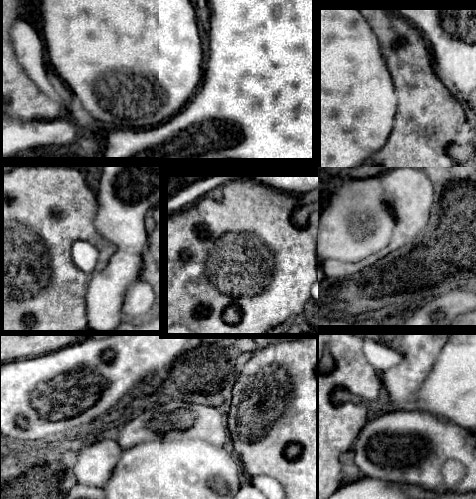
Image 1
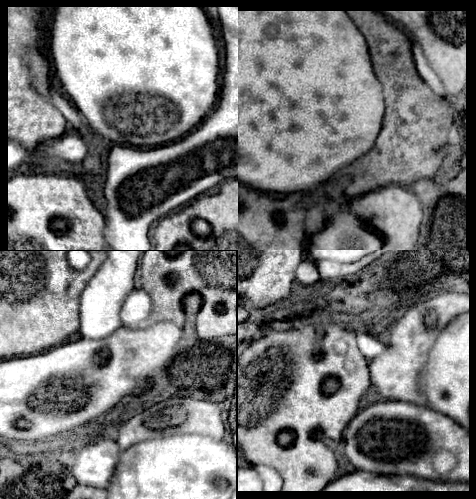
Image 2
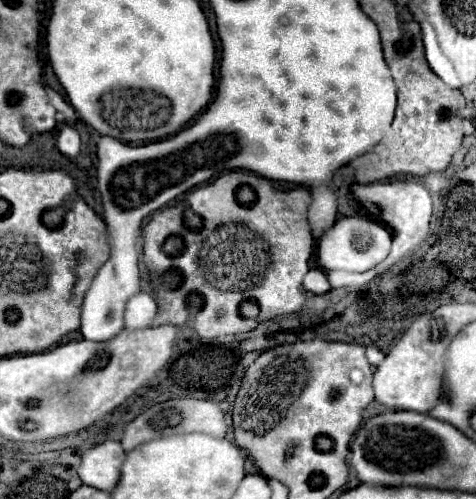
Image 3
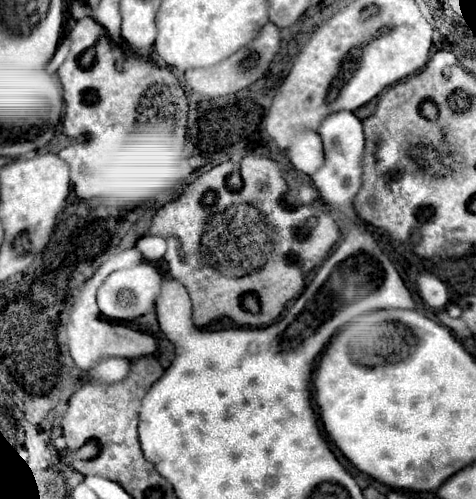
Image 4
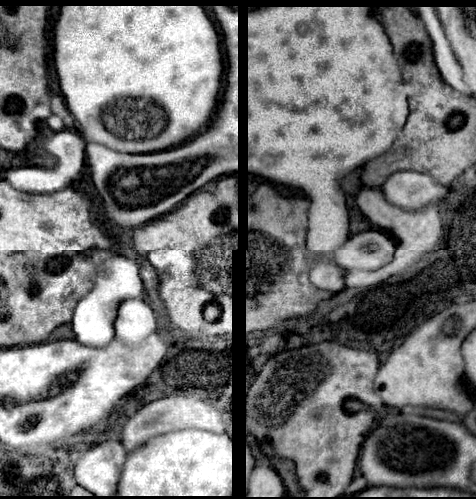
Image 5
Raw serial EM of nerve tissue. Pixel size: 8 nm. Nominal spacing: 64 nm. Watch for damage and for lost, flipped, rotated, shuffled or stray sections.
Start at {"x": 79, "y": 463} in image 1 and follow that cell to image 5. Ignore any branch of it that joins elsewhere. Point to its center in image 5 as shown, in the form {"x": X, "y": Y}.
{"x": 99, "y": 471}

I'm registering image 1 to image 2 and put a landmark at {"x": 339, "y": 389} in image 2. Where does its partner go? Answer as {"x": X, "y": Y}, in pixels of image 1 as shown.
{"x": 347, "y": 399}

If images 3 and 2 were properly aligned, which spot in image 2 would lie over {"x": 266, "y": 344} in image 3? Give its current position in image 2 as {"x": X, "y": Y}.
{"x": 259, "y": 336}

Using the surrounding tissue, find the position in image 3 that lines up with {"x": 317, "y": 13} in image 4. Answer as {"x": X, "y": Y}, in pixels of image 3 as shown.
{"x": 82, "y": 444}

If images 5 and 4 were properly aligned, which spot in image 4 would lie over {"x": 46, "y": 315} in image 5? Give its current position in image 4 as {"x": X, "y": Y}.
{"x": 389, "y": 121}

